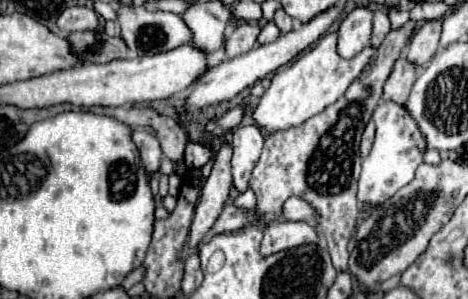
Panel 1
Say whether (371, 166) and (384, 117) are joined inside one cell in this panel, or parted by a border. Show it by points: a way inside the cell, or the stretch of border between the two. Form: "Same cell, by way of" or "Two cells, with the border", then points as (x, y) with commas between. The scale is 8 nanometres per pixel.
Same cell, by way of (390, 146)

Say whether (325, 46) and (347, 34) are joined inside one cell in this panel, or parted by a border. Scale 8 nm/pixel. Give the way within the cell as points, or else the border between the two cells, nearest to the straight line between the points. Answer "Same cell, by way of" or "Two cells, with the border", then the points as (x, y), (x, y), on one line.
Two cells, with the border (337, 32), (337, 52), (344, 59), (354, 58), (369, 46)

